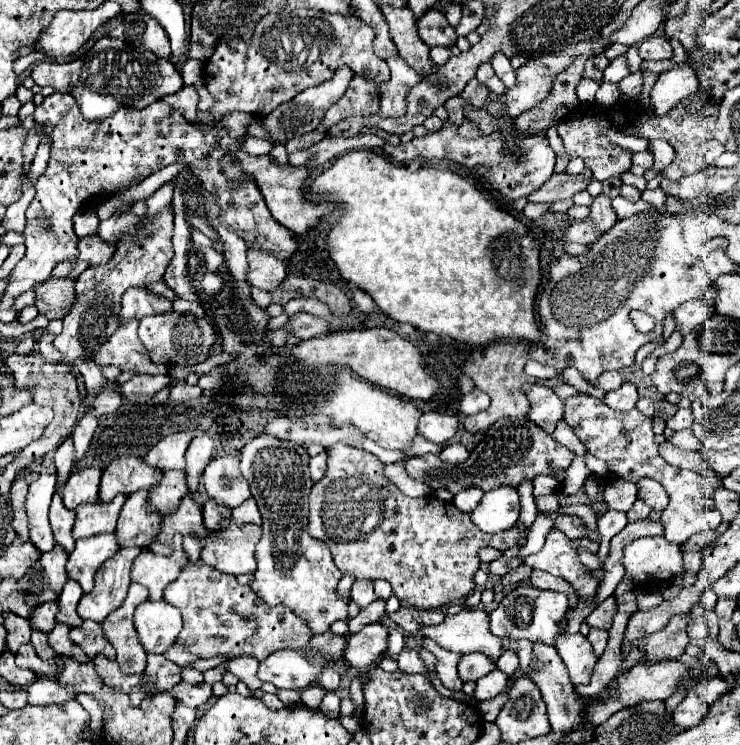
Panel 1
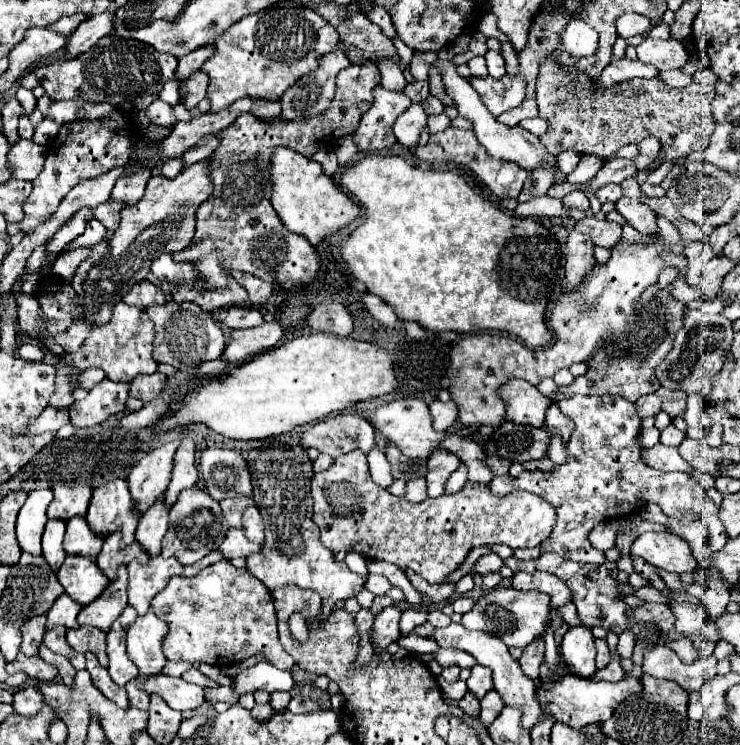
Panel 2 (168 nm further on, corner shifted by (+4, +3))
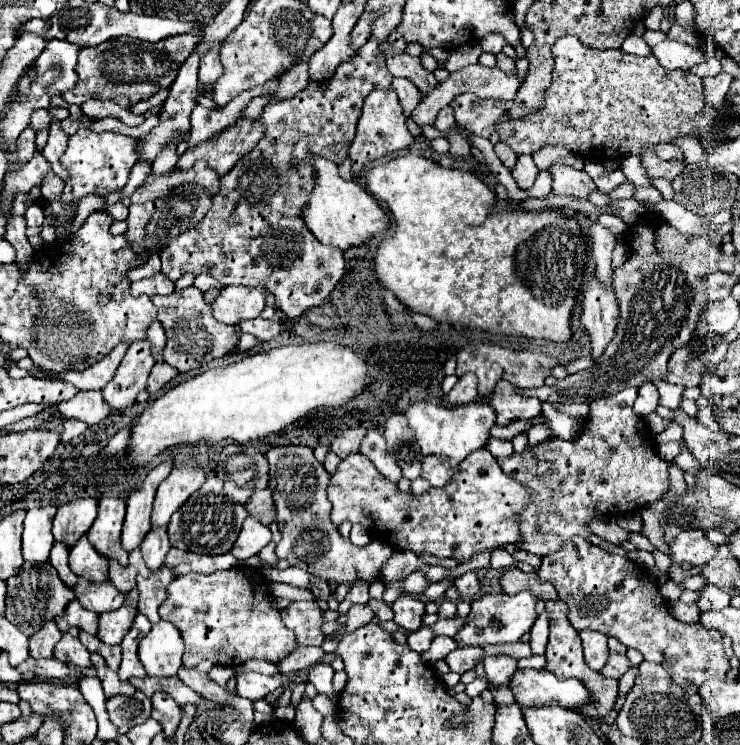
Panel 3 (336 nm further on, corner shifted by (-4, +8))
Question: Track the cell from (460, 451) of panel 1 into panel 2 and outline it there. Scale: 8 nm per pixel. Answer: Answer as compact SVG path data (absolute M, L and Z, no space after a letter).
M435 451L427 461L427 489L429 497L439 497L445 493L445 483L449 475L459 467L459 457L455 453Z

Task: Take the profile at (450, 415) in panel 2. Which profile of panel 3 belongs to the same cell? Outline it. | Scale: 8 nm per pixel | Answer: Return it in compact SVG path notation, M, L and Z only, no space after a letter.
M465 374L459 378L459 382L453 386L453 390L447 394L449 406L465 406L477 400L477 380L475 374Z

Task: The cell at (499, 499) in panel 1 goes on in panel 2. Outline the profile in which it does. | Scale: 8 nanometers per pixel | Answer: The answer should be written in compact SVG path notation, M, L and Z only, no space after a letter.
M573 397L573 399L565 399L557 403L559 409L569 415L577 427L571 433L571 439L565 443L565 451L567 451L567 463L557 465L551 473L543 473L543 471L523 471L519 477L511 479L511 475L503 475L503 477L495 477L489 487L493 493L497 495L507 495L511 491L523 489L529 493L535 493L539 497L543 497L547 503L551 503L551 507L557 513L557 523L555 529L551 531L551 537L547 537L541 543L541 553L559 553L567 559L573 559L577 563L605 563L605 551L595 549L589 543L589 533L591 529L607 519L623 519L627 515L631 515L633 511L639 511L643 505L647 503L657 503L665 515L675 515L675 513L687 513L693 511L699 517L705 515L715 515L719 509L715 507L715 503L707 497L707 493L699 487L699 483L687 475L687 473L665 473L665 471L655 471L651 469L647 463L643 463L643 447L639 443L639 431L641 431L641 419L637 417L635 411L635 403L627 401L625 397Z

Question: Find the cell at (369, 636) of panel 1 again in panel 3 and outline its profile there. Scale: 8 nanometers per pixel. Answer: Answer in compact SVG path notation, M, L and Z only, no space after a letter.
M399 596L393 602L393 612L395 612L395 622L401 628L405 628L407 632L415 632L421 626L425 604L413 596Z

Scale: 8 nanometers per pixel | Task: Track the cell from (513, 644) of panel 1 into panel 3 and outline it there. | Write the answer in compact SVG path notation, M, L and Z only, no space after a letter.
M541 612L541 616L537 618L537 622L531 628L531 650L533 654L543 656L545 654L545 646L547 646L547 632L549 632L549 616L547 612Z

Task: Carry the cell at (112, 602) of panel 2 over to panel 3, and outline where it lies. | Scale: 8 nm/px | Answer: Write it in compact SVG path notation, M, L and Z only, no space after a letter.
M137 588L125 594L125 602L121 608L99 614L99 628L97 628L99 640L103 640L105 644L121 644L123 636L127 634L127 628L131 628L135 612L137 612Z

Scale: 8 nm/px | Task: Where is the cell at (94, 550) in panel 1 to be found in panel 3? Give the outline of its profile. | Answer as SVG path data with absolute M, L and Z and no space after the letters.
M79 576L73 590L75 590L75 598L81 602L81 606L87 610L93 610L97 614L115 610L125 600L125 594L121 594L111 580L93 582L93 580L85 580L83 576Z

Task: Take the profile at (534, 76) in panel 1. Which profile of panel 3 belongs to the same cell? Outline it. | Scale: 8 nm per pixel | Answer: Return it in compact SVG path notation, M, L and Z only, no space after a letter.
M471 64L471 66L465 66L457 72L451 72L447 80L441 80L421 102L419 106L415 108L413 112L413 120L419 124L419 126L425 126L425 124L433 124L435 122L435 116L441 108L445 108L447 104L451 104L451 100L459 94L465 94L465 92L473 92L477 94L479 98L487 98L487 100L515 100L517 96L517 88L519 88L519 80L515 76L505 76L505 72L501 72L499 68L485 68L481 64Z

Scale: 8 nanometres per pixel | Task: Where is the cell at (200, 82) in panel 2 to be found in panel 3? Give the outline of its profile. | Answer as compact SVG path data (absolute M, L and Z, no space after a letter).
M217 44L211 52L203 54L203 60L199 64L199 82L201 86L213 86L221 78L221 74L223 64L219 60L219 44Z

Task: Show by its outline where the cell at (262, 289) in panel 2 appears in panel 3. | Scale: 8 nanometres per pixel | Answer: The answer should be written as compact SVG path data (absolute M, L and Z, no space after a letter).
M225 286L219 298L211 304L213 316L225 324L239 324L239 320L253 320L265 308L265 288L251 286Z

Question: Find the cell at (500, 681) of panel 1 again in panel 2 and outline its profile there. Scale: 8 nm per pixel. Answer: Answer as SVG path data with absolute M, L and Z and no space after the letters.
M475 665L471 669L471 677L467 679L469 691L473 691L479 699L493 689L493 679L491 679L491 669L483 667L483 665Z

